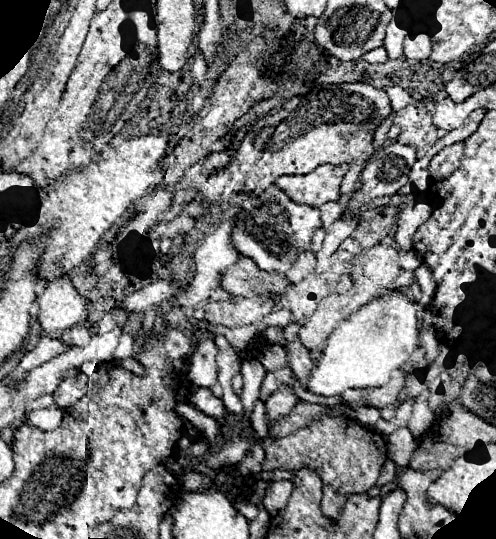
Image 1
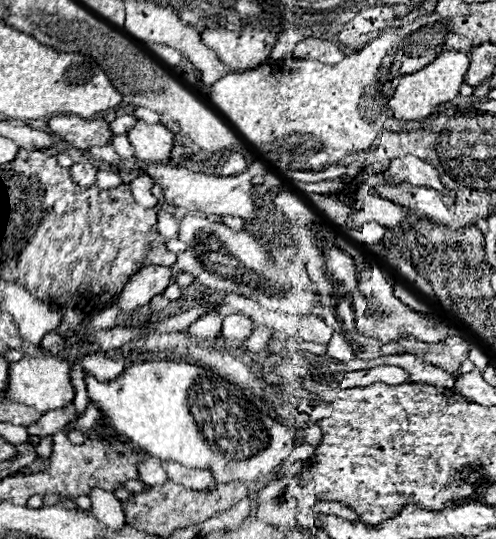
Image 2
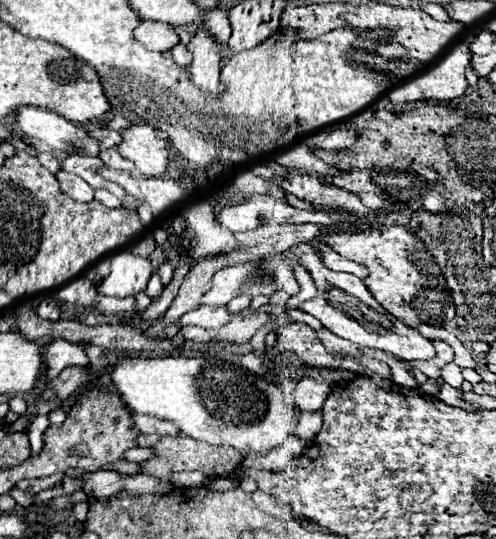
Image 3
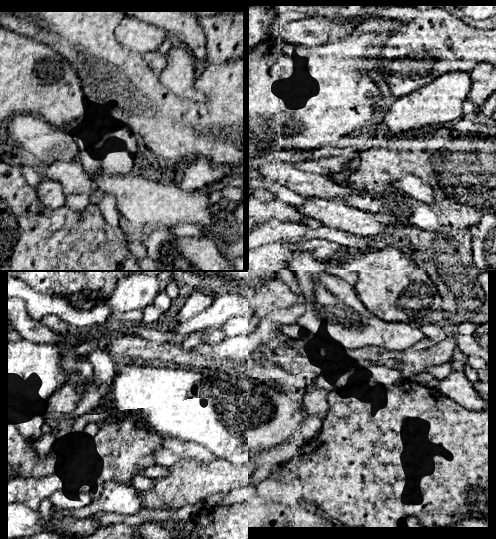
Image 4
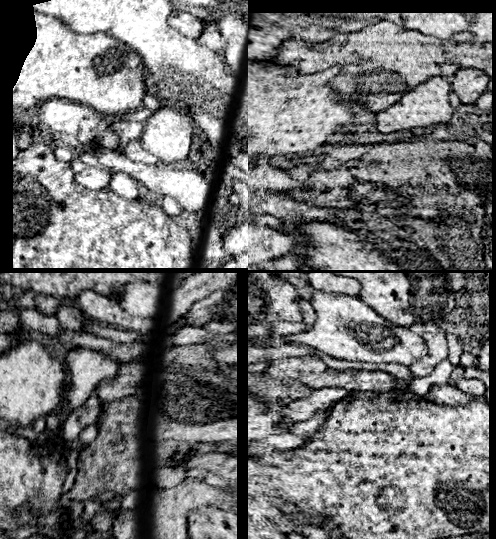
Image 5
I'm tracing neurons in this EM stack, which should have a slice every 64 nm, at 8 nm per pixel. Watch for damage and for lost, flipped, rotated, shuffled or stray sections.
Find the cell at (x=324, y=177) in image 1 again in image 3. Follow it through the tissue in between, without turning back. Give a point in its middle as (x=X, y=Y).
(x=333, y=260)

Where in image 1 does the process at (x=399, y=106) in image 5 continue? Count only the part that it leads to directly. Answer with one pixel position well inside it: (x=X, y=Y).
(x=176, y=15)

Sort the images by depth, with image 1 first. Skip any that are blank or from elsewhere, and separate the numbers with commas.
1, 5, 3, 4, 2

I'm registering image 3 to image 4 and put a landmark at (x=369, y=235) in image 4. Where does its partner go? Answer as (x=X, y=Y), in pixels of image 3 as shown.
(x=373, y=220)

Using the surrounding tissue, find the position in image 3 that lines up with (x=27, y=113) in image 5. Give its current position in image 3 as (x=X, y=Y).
(x=0, y=119)

